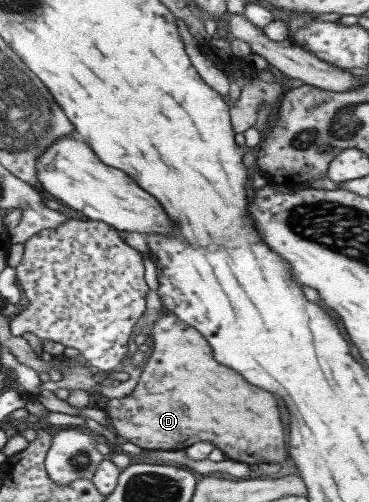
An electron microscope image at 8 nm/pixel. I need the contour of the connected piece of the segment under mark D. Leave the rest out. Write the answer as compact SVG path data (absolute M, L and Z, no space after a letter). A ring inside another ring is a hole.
M171 312L161 313L155 320L151 337L153 350L131 393L121 398L101 401L101 407L106 417L109 417L119 441L128 441L144 451L184 450L197 441L209 441L219 451L223 451L225 459L251 465L263 462L280 464L287 457L281 413L273 395L257 389L255 385L247 385L241 375L215 361L212 349L204 337L193 327L179 321Z

